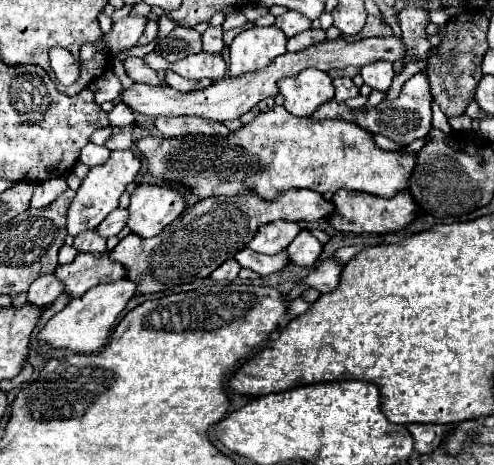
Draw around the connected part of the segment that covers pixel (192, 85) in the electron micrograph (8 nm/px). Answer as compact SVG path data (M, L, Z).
M168 70L168 72L166 72L166 82L168 82L172 88L180 90L180 92L202 90L202 88L206 88L206 86L210 86L210 84L212 84L212 80L186 80L186 78L178 76L178 74L176 74L176 72L172 72L172 70Z

